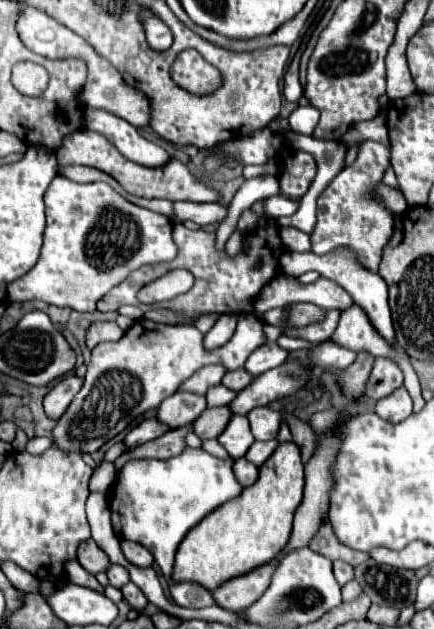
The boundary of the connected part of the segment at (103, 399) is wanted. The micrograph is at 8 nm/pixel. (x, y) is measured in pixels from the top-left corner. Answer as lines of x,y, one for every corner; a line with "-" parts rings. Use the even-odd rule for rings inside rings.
240,314
238,317
236,330
230,341
218,349
212,349
212,351
204,351
202,333
196,327
190,327
190,325
154,325
152,329
146,329
142,335
138,335
136,333
138,321
126,331
126,335
120,341
100,343
98,347
94,347
82,389
78,391
78,395
72,399
70,407
64,411
64,415
56,421
56,427
52,429
54,445
62,453
96,453
106,441
110,441
112,437
122,433
132,423
132,419
136,419
144,411
156,409
166,397
174,395
178,391
178,387
200,367
210,365
210,363
222,363
230,371
244,367
244,361
248,359
248,355
266,343
266,335
263,332
263,321
255,315

